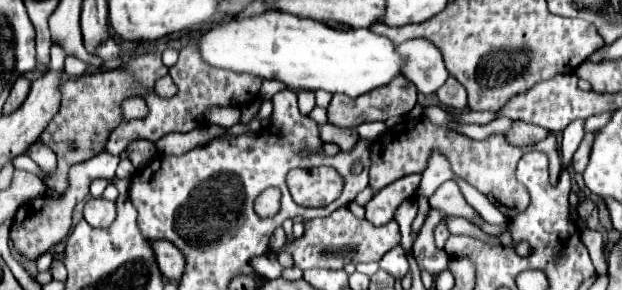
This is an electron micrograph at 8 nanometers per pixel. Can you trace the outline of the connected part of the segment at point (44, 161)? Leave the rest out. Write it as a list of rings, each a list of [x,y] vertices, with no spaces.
[[[32,145],[28,149],[28,155],[40,165],[42,171],[52,173],[56,169],[56,155],[46,145]]]

